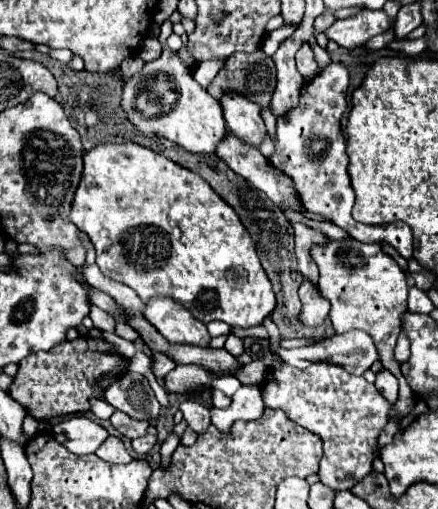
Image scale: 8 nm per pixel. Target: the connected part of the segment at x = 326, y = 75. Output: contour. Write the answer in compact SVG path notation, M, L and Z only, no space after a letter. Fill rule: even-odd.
M340 63L328 65L314 81L304 83L300 105L288 111L288 115L282 115L276 123L278 141L276 141L276 153L270 157L270 163L282 173L286 173L288 177L292 177L306 211L332 221L334 225L342 227L348 235L352 235L354 239L360 239L362 243L374 243L374 241L388 243L406 261L410 261L414 253L414 243L412 243L412 233L408 225L404 223L366 225L352 217L355 192L352 191L350 175L346 171L348 155L346 155L346 141L340 129L340 117L348 107L346 89L348 89L348 71ZM314 143L316 143L316 151L322 151L324 147L320 155L314 155Z

